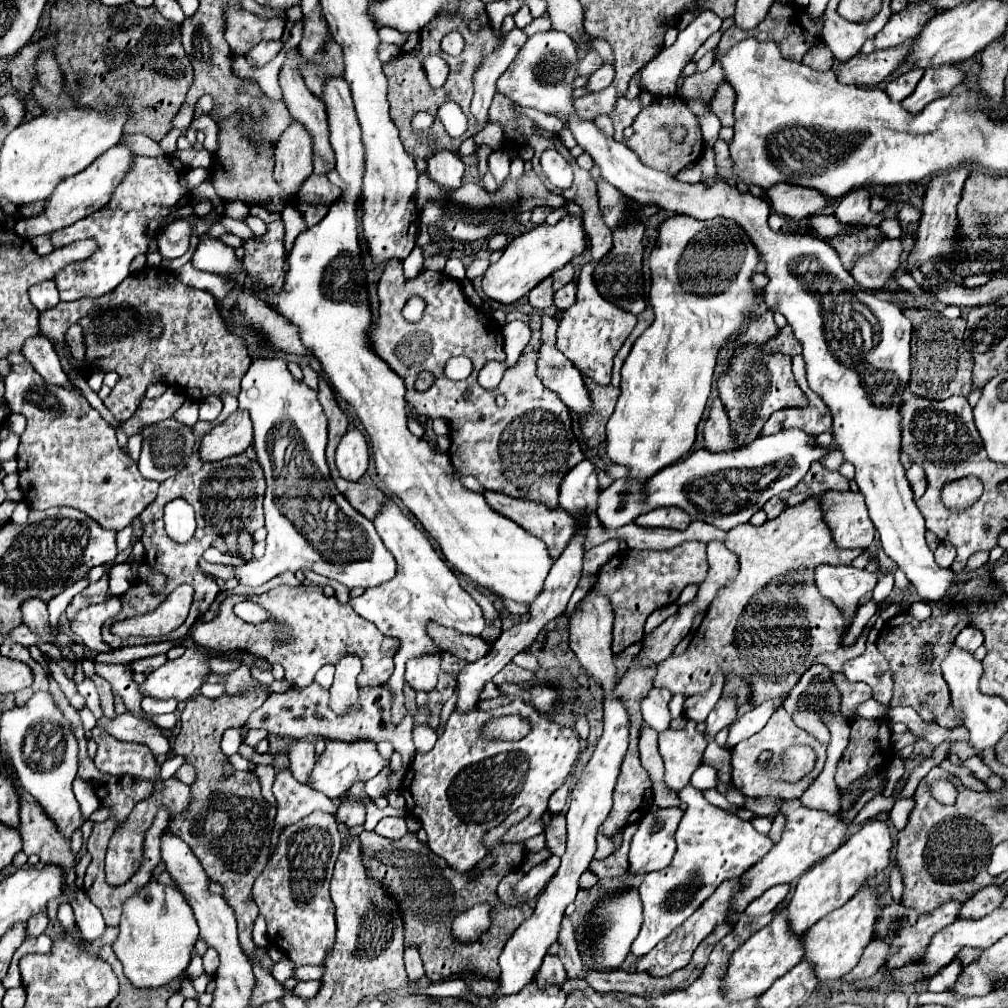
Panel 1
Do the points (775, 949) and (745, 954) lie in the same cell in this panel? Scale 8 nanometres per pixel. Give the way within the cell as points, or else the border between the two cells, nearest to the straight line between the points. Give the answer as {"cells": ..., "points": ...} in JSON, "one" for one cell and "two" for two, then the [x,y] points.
{"cells":"one","points":[[749,959]]}

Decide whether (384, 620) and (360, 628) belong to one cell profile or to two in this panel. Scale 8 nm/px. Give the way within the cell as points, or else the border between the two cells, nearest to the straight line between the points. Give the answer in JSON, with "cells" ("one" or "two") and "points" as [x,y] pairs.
{"cells":"two","points":[[349,603],[360,614],[360,617],[371,621],[379,629],[379,632],[388,637],[399,639],[399,649],[393,658],[393,673],[384,685]]}

